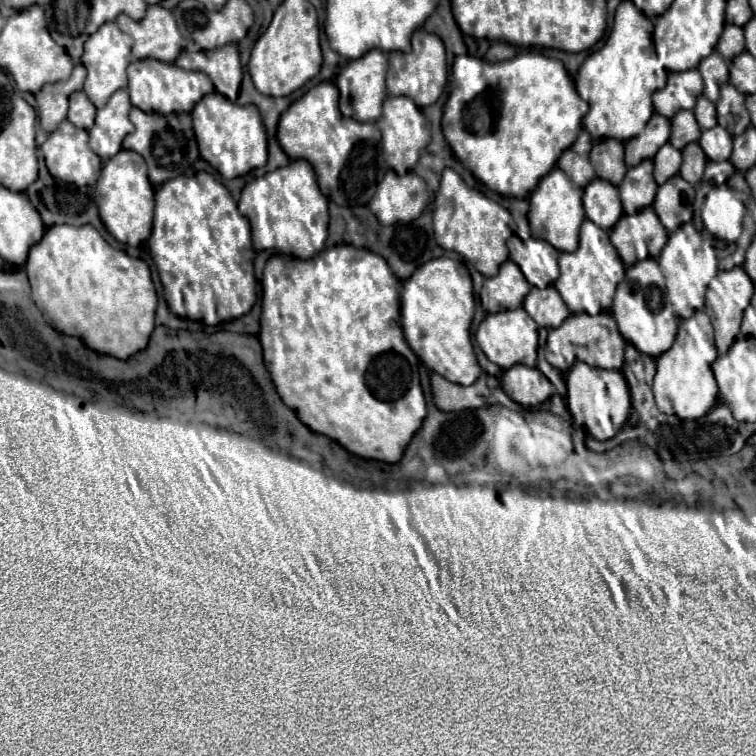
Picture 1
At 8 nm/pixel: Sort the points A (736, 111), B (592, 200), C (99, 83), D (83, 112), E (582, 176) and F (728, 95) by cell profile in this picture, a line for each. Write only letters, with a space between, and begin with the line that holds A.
A F
B
C
D
E

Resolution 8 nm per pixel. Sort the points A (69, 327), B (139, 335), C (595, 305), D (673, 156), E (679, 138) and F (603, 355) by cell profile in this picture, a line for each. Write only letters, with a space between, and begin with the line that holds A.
A B
C
D
E
F

